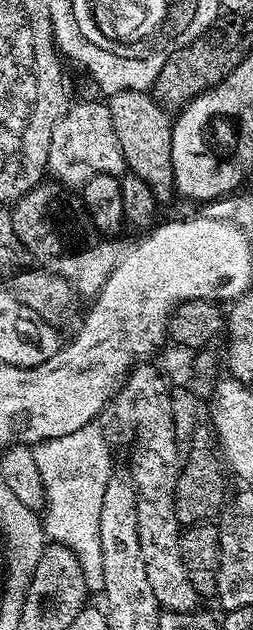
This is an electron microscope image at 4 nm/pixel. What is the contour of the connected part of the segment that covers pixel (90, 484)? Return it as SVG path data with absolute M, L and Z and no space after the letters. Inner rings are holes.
M90 424L65 434L62 438L42 440L32 447L35 465L40 474L40 480L45 490L45 511L42 517L46 537L54 543L59 543L73 550L81 564L85 584L90 593L102 593L104 588L104 551L101 545L101 509L105 498L106 487L115 474L113 468L113 452L111 445L104 438L98 425Z

